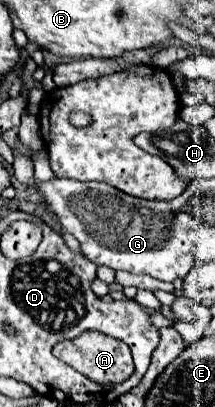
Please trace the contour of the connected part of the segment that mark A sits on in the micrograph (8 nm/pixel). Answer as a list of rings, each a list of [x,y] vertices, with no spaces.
[[[83,332],[83,336],[79,336],[75,340],[59,342],[53,348],[53,356],[67,362],[71,368],[81,372],[95,384],[117,384],[119,382],[117,378],[127,380],[135,372],[131,350],[127,348],[127,344],[123,344],[119,340],[111,340],[109,336],[103,336],[99,332]]]

